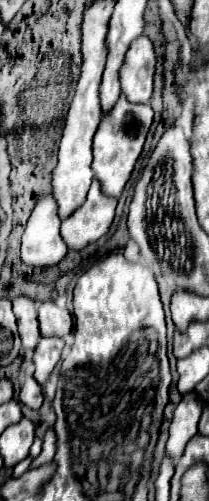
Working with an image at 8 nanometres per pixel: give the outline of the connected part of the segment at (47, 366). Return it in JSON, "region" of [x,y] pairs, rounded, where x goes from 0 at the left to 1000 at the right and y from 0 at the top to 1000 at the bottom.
{"region":[[[196,675],[167,703],[158,703],[158,727],[167,727],[167,758],[187,766],[215,766],[263,739],[273,723],[292,719],[301,703],[301,675]]]}

